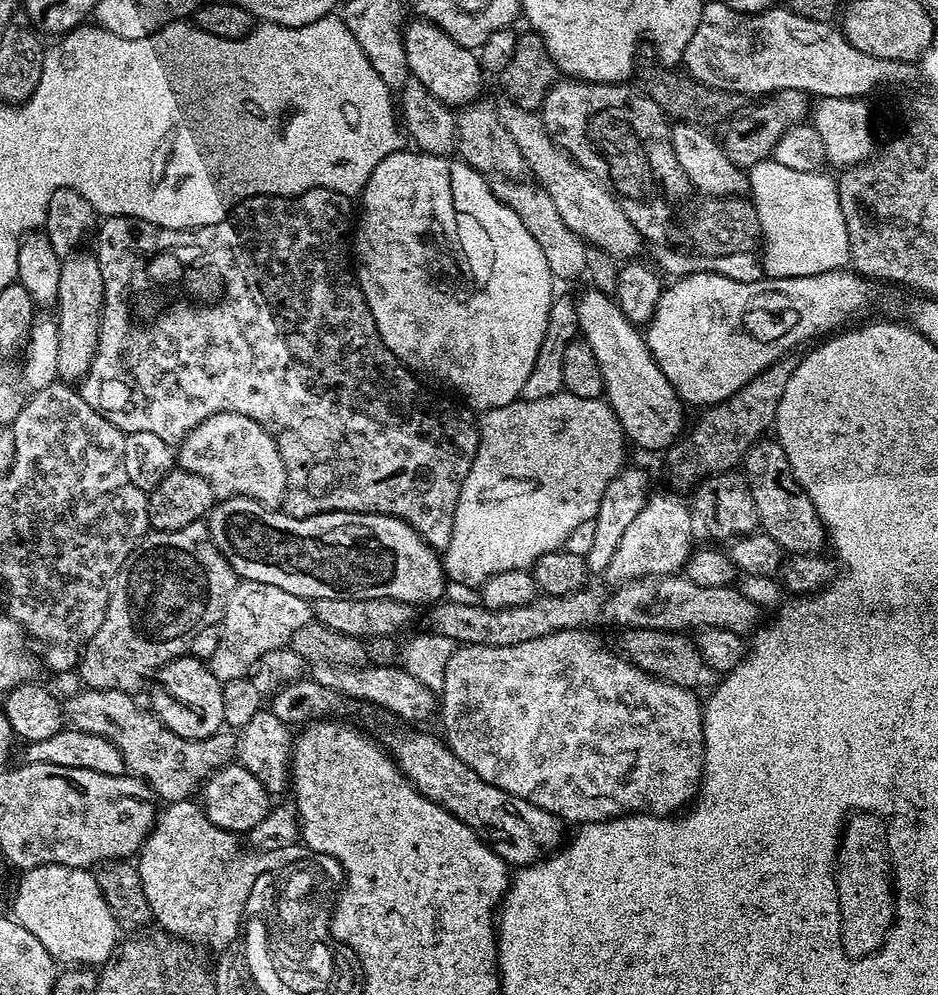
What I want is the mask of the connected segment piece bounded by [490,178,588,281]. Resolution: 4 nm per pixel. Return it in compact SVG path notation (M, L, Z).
M496 178L491 181L490 187L502 203L510 206L510 210L514 210L518 218L522 218L522 226L526 226L526 230L530 230L530 235L534 237L534 242L542 246L546 266L550 266L553 277L557 281L572 280L580 275L583 277L587 266L586 248L588 244L581 240L578 234L574 234L574 230L570 230L566 222L562 222L562 214L558 214L550 194L546 194L544 188L535 182L523 184L524 182L520 178Z

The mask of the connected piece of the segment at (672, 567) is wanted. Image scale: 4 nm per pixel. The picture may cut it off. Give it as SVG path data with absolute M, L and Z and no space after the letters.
M653 491L648 497L642 510L635 515L634 522L627 527L621 541L618 542L618 548L614 551L614 556L610 558L610 564L607 568L607 575L612 575L616 582L625 580L641 580L643 576L670 576L679 573L688 563L688 557L694 551L692 544L692 522L694 524L693 509L686 503L685 497L677 494L675 491L668 492Z

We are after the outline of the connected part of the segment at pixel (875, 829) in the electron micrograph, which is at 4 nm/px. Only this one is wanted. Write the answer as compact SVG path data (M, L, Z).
M871 812L847 817L838 849L836 889L840 907L840 940L850 958L868 958L884 947L888 932L894 926L896 906L892 892L890 848L886 843L886 825Z

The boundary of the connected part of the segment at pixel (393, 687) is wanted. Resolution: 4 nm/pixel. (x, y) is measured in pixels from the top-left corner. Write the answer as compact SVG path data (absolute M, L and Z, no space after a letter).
M315 663L310 672L311 679L319 685L332 689L341 697L348 696L356 700L364 700L380 706L404 720L424 721L438 708L438 696L428 689L403 666L378 667L370 664L359 668L338 667L336 664Z

